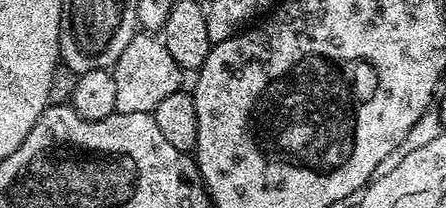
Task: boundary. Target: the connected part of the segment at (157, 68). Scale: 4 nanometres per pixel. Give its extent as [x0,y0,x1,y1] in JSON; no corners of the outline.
[110,31,184,114]

